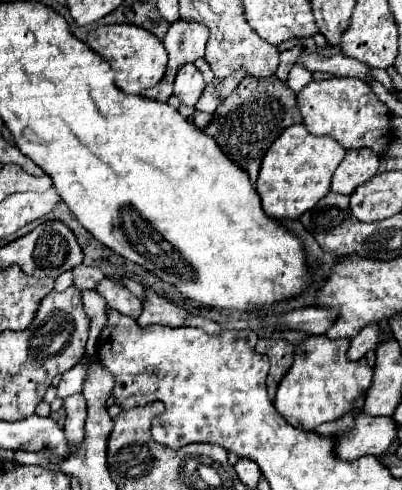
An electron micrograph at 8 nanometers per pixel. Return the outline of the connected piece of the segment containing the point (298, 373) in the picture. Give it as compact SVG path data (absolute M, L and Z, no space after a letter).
M311 335L295 347L295 361L289 373L281 379L275 393L275 409L295 427L315 429L325 421L335 421L351 411L353 401L365 393L373 379L373 369L365 359L347 359L349 339L327 339Z

